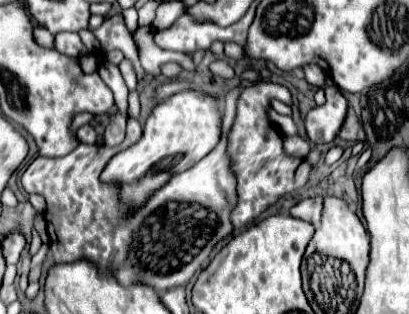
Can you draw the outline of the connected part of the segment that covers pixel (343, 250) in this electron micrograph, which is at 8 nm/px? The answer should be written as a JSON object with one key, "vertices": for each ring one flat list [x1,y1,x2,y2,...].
{"vertices":[[333,196,325,198,323,220,321,220,321,226,317,228,315,236,311,238,311,242,307,246,305,260,311,258,315,252,319,252,323,256,333,256,333,258,345,260,353,268,357,282,365,280,365,266,369,262,369,234,367,234,365,226,361,224,361,220,355,216,355,212,351,212,349,206,341,198,333,198]]}

